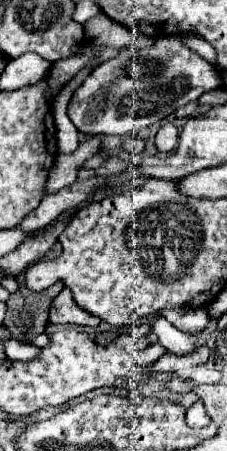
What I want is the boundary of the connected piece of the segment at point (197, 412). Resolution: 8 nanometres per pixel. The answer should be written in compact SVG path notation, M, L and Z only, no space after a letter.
M198 399L186 413L186 421L188 425L194 425L194 427L202 427L202 425L208 425L210 423L210 417L204 409L204 403Z

